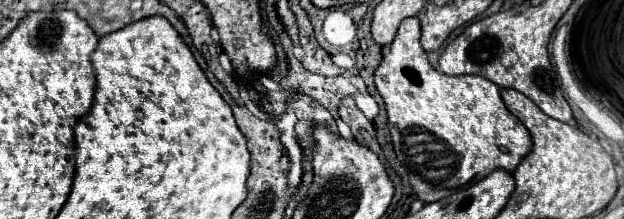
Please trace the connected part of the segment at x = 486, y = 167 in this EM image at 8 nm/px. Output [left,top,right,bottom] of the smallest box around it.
[375,18,533,202]

